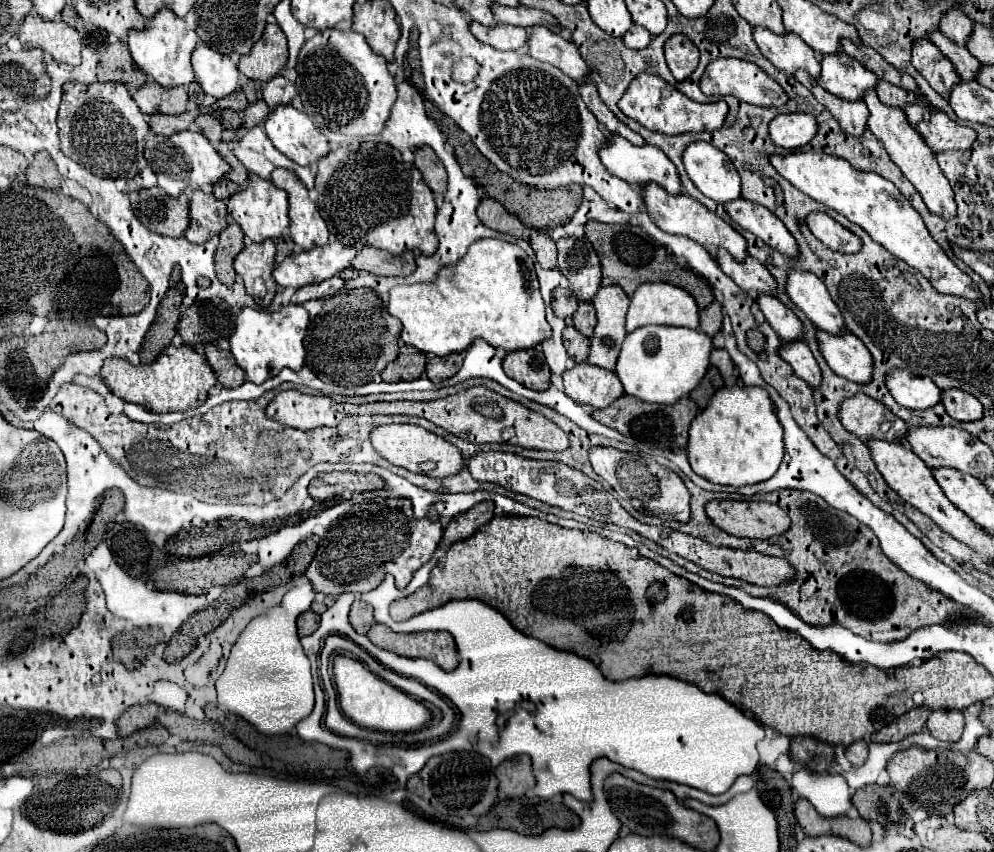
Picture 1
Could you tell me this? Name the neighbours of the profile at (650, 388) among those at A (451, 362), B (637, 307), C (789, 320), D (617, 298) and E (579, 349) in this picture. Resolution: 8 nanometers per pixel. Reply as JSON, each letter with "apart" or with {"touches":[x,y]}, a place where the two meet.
{"A":"apart","B":{"touches":[663,324]},"C":"apart","D":{"touches":[619,351]},"E":"apart"}

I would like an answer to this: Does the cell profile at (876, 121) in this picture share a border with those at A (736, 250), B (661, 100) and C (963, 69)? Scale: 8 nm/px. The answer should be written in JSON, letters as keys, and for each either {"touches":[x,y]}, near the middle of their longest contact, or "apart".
{"A":"apart","B":"apart","C":"apart"}

